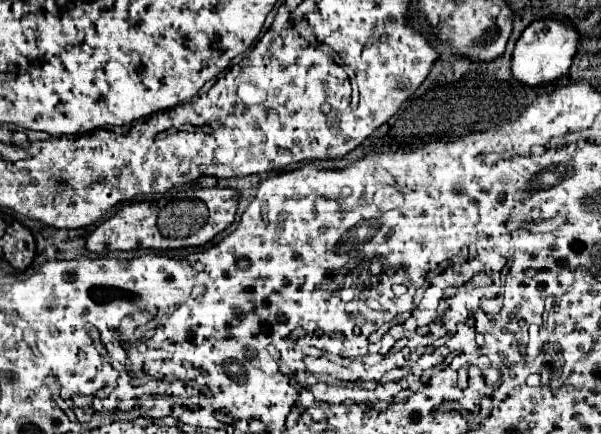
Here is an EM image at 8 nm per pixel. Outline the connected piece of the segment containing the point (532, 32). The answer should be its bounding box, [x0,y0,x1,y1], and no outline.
[512,20,578,86]

